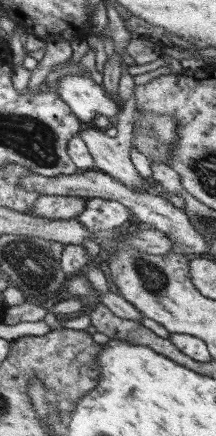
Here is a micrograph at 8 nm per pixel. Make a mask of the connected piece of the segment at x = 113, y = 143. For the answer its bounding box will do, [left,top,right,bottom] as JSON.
[77,95,146,191]

